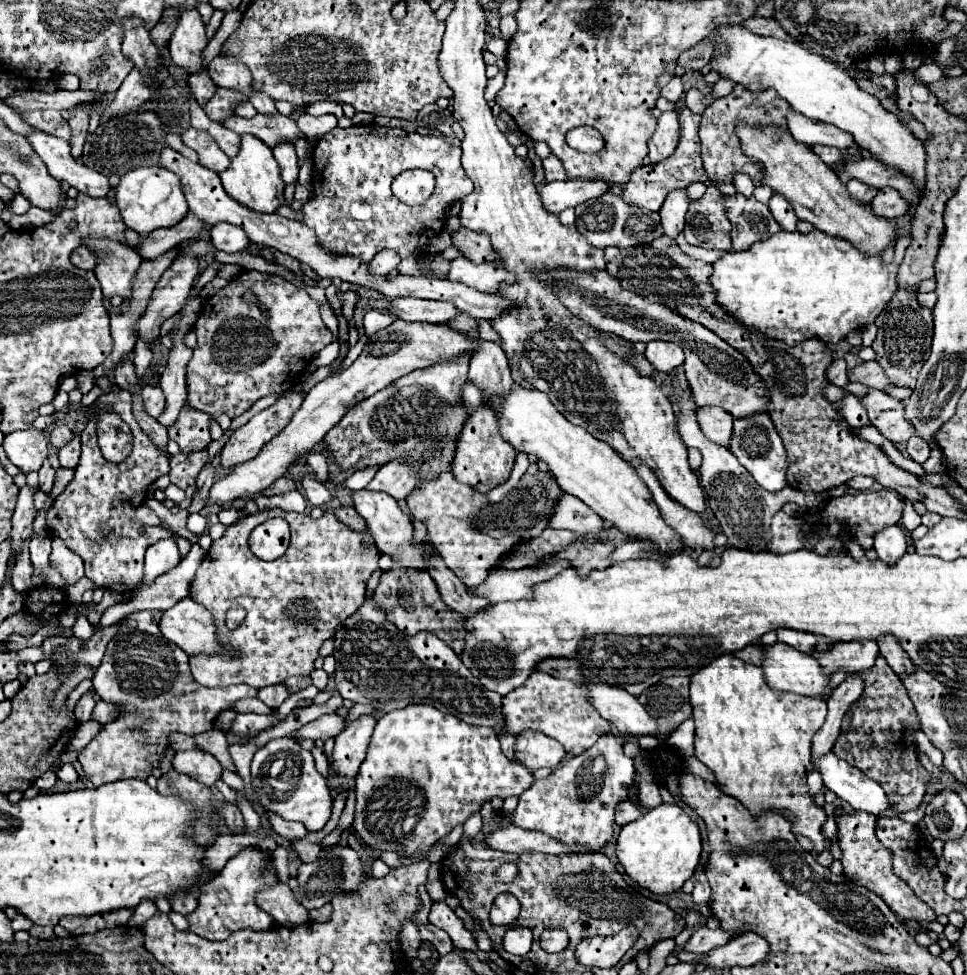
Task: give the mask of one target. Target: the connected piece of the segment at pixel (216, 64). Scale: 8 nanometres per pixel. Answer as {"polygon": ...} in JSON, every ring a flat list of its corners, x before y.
{"polygon":[[217,56,209,64,209,74,217,86,239,88,241,92,251,92,251,88,249,88,251,86,251,74,249,74,247,66,243,66,237,60,231,60,227,56]]}

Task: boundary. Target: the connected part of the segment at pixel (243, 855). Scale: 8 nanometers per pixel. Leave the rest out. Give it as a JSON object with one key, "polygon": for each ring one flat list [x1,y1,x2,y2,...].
{"polygon":[[247,846,239,850,231,860,227,860,225,868,211,880,211,884,203,888,197,910,187,916,189,930,207,940,227,940,233,932,243,928,251,928,255,932,271,930,275,922,265,910,257,906,255,896,261,888,271,888,277,882,279,878,275,874,275,864,269,852,257,846]]}

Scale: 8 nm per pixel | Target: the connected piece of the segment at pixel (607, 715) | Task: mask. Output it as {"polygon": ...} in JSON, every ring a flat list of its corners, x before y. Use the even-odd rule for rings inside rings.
{"polygon":[[585,680,585,684,589,686,591,704,623,736,627,736,627,738,639,738,639,736,655,736,655,738,661,738,661,734,657,734,657,720,647,714,647,710,643,708,643,704,639,704,639,700,635,696,631,696,623,688,617,688,617,686,611,686,611,684,603,684,603,682,589,682,589,680]]}

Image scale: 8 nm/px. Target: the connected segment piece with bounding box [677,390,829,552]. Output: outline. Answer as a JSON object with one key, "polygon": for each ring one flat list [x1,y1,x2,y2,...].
{"polygon":[[683,390,679,394,679,416,677,416,677,434,681,438,681,442,685,444,685,448,697,448,703,456,701,468,699,468,699,480,701,486,705,490,705,496,709,500,709,508,713,510,715,518,721,524,721,530,727,534,729,538,729,546,731,548,741,548,741,550,751,550,751,552,763,552,771,540,771,518,775,512,781,510,781,506,785,502,795,502,805,510,817,510,823,508,829,500,829,494,813,494,813,492,803,492,803,490,795,490,791,486,785,486,781,492,773,494,773,492,763,492,763,488,759,488,759,484,755,484,755,480,751,480,751,474,747,472,747,468,743,468,743,464,739,464,739,460,735,460,735,456,725,450,723,446,713,444,711,440,707,440,699,428,697,422,697,404,695,398,689,390]]}

